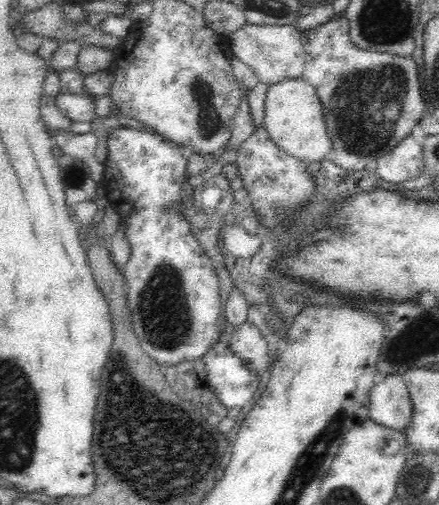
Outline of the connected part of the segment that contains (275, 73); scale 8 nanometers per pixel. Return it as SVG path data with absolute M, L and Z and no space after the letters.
M246 22L245 26L229 34L225 39L230 54L243 62L260 82L272 85L286 79L302 77L306 56L301 38L302 32L295 26Z

